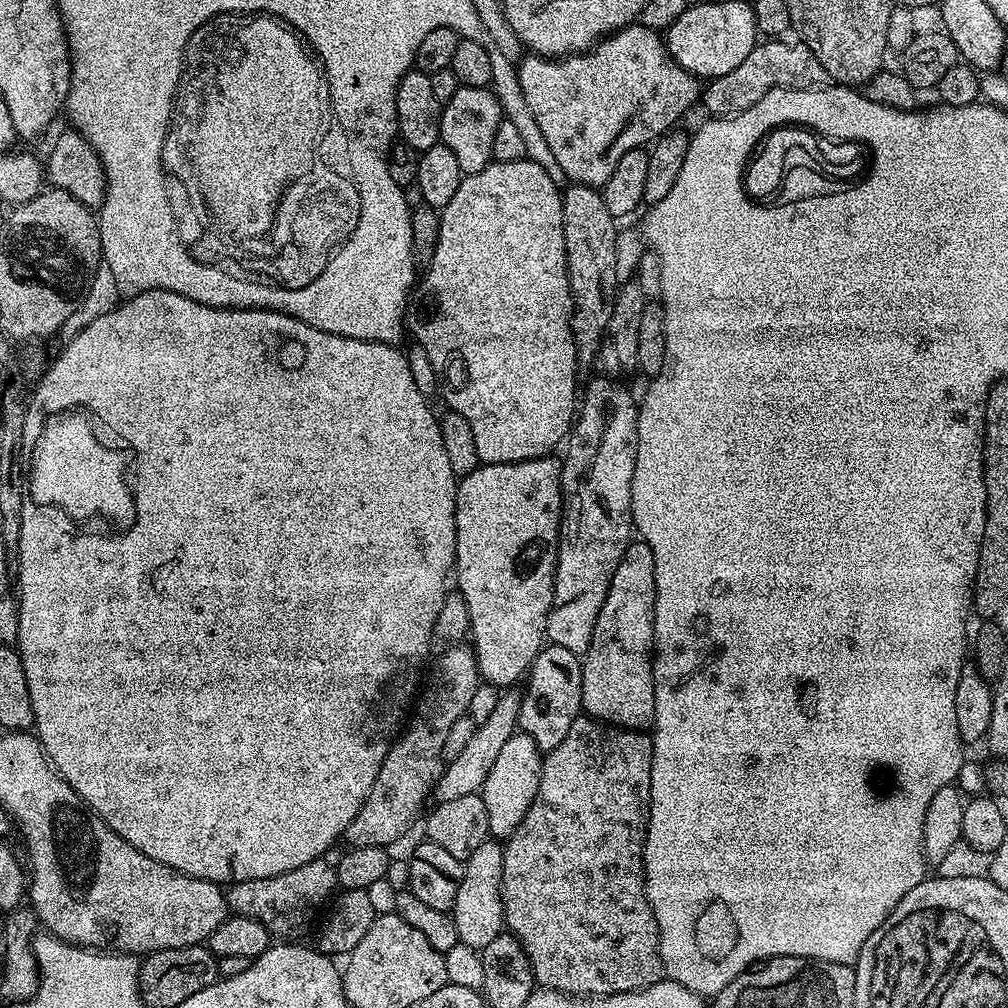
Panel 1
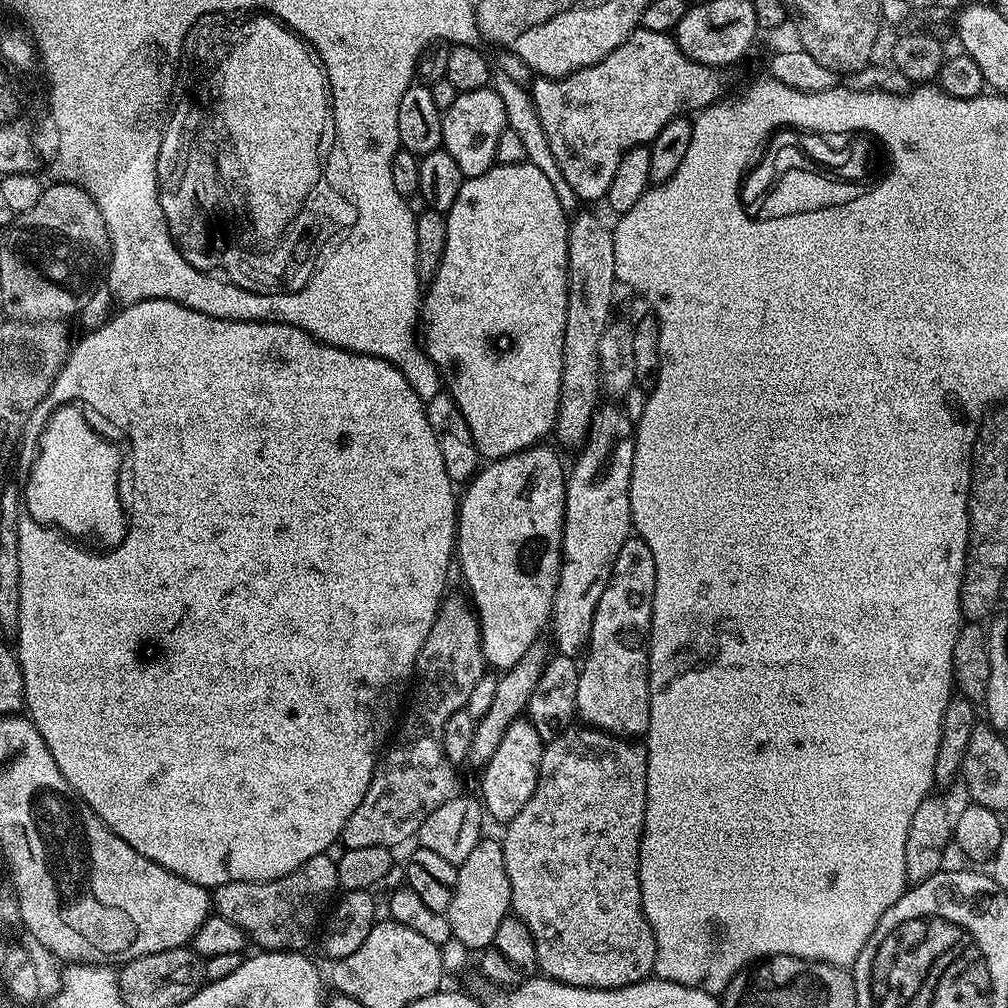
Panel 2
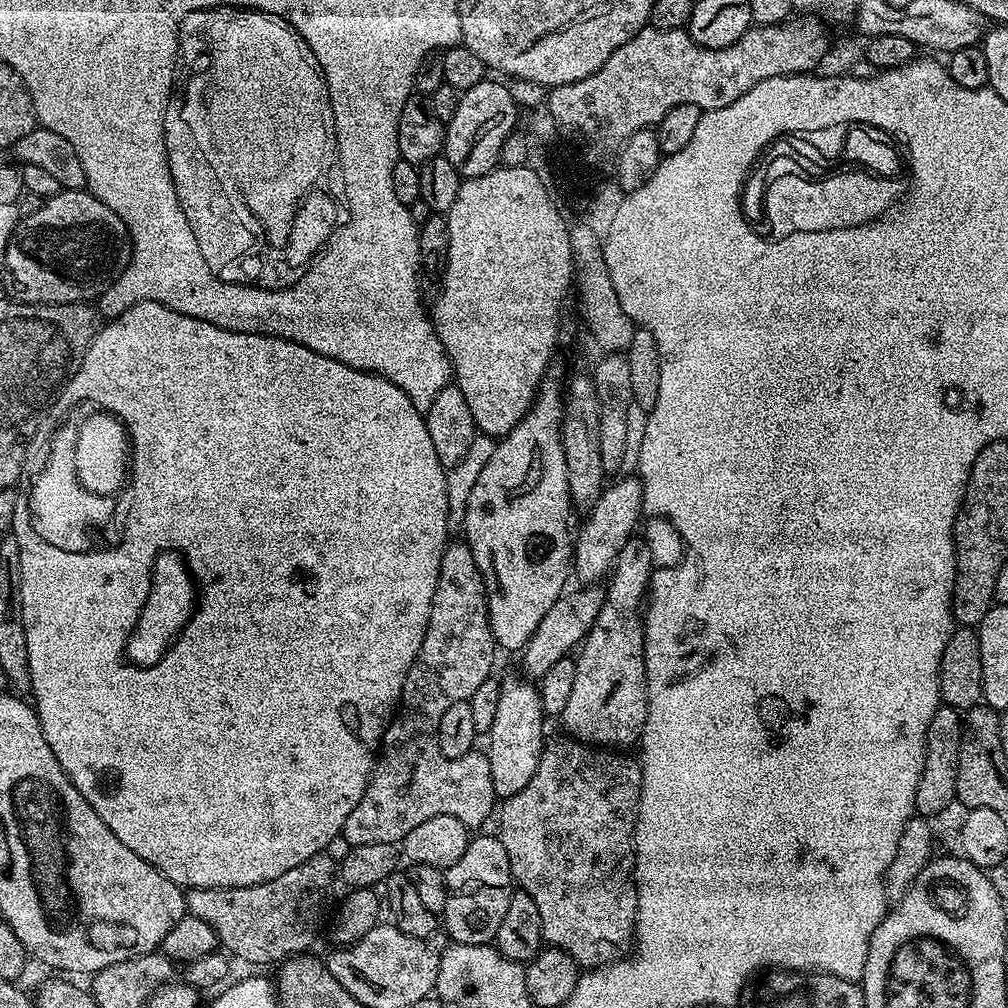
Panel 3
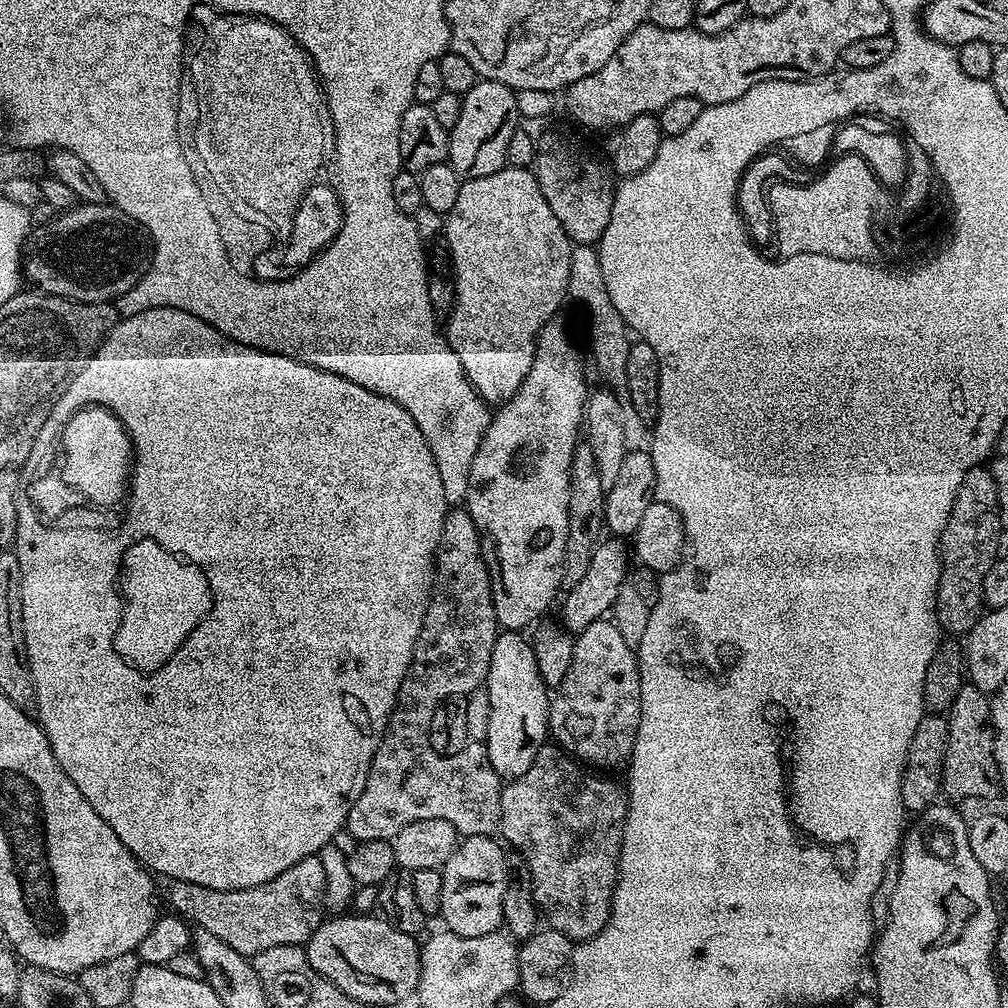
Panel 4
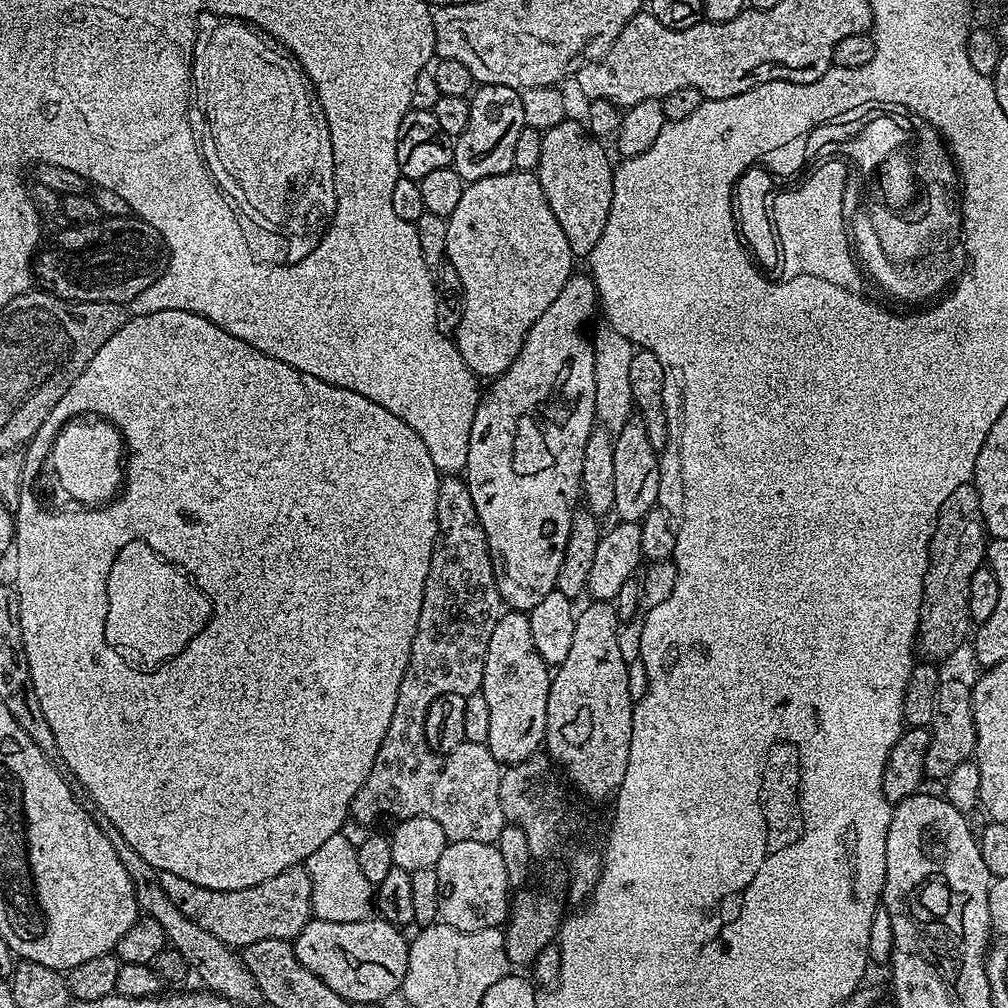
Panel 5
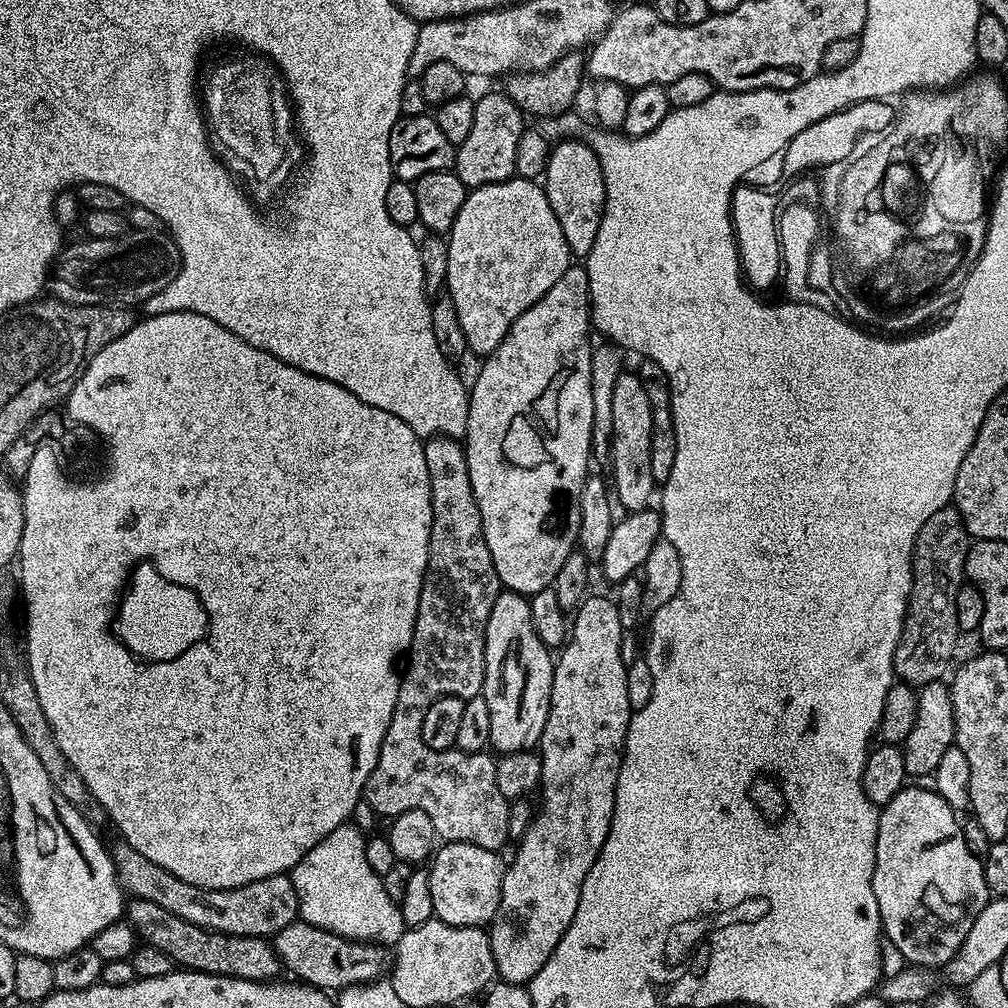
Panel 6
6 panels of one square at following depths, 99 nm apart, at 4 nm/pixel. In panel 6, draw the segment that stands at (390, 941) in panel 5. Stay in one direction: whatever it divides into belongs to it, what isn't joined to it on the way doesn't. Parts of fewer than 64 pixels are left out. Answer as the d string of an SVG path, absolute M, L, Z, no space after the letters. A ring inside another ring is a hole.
M298 918L290 926L286 926L274 937L274 947L281 965L293 972L297 981L311 984L314 988L325 990L339 990L348 988L352 984L369 984L371 980L381 979L389 971L390 956L383 947L374 943L360 943L356 940L347 940L330 930L320 929L318 926L310 925L306 921Z

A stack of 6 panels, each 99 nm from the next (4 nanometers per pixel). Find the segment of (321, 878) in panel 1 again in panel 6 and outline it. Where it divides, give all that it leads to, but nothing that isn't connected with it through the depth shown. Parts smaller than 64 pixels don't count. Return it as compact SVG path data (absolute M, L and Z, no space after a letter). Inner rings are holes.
M117 842L111 845L110 851L118 882L129 897L154 902L154 906L162 906L162 910L170 910L170 914L207 932L272 938L300 915L298 894L292 885L291 875L262 878L237 888L199 888L190 886L190 882L182 882L182 878L174 878L174 874L170 874L170 870L162 870L162 866L154 866L150 858L142 858L142 854L129 844Z

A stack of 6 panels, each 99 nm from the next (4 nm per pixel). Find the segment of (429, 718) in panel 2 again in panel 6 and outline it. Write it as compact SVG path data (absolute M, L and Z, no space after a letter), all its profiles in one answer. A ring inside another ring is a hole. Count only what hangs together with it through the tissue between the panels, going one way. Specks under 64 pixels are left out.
M433 436L423 441L424 453L426 454L426 470L430 474L430 486L432 487L432 529L430 530L430 542L428 543L428 565L424 575L424 585L422 594L418 598L418 614L414 622L414 634L412 635L412 644L408 647L406 653L406 664L408 660L408 669L403 669L400 685L398 686L398 702L394 702L394 714L390 714L390 722L386 730L386 738L382 738L380 753L376 759L374 770L364 787L363 800L369 803L376 812L377 817L395 818L401 816L406 810L422 810L422 814L428 815L430 822L434 822L434 830L441 841L457 844L466 842L474 846L491 848L493 850L503 849L503 844L510 840L508 835L508 810L510 801L498 790L498 774L496 773L496 760L488 757L487 751L483 752L462 752L459 750L449 750L439 752L430 750L426 742L422 742L422 718L426 718L426 710L438 698L443 696L459 696L467 698L469 696L479 696L484 690L484 639L486 638L486 622L490 618L490 610L494 606L497 596L502 591L502 585L498 574L494 570L494 558L490 558L490 546L486 546L486 538L482 530L482 514L478 510L478 502L472 493L470 486L470 470L468 469L468 459L464 453L464 445L459 439L451 436Z

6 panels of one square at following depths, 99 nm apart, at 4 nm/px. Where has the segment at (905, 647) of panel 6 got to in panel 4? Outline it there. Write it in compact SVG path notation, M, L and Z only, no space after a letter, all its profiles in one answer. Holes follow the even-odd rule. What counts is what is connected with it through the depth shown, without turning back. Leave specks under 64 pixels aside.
M981 466L972 468L962 478L962 486L954 494L954 503L948 515L948 521L944 527L944 533L940 536L940 581L938 582L938 594L936 595L936 613L940 619L940 627L945 633L966 634L976 623L980 621L986 605L982 594L982 582L986 578L986 570L997 559L1000 548L1000 513L996 509L996 483L991 471Z

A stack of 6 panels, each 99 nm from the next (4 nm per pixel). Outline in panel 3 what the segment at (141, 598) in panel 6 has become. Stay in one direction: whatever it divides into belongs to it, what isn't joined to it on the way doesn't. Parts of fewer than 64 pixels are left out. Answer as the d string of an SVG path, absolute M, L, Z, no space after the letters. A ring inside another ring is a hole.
M161 552L152 567L152 585L146 602L140 607L136 625L128 636L126 656L131 663L141 668L151 668L164 659L177 636L183 632L188 619L196 610L198 588L192 579L191 572L178 552Z

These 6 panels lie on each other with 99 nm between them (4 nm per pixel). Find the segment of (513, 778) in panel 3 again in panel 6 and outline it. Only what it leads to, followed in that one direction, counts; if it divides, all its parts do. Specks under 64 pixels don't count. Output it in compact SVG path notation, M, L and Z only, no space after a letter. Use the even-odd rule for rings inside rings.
M507 590L501 591L500 595L497 596L494 606L490 610L490 618L486 622L486 638L484 639L484 690L482 695L486 698L486 706L490 706L490 738L488 739L489 745L494 749L497 748L497 753L503 754L505 752L527 752L529 750L535 749L540 743L540 735L542 730L546 726L546 718L550 714L550 694L552 693L552 670L554 667L554 656L553 653L540 641L538 634L534 634L534 622L530 622L530 606L528 605L529 597L520 596L516 592L510 592Z

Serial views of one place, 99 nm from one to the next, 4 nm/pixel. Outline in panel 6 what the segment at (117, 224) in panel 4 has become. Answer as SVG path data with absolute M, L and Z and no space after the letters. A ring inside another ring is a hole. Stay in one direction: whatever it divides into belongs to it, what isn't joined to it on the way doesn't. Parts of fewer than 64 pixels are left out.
M129 230L118 238L88 239L78 245L69 244L56 257L50 269L50 292L64 304L115 304L137 306L151 296L159 297L174 282L180 269L180 251L176 241L159 231L140 232Z

